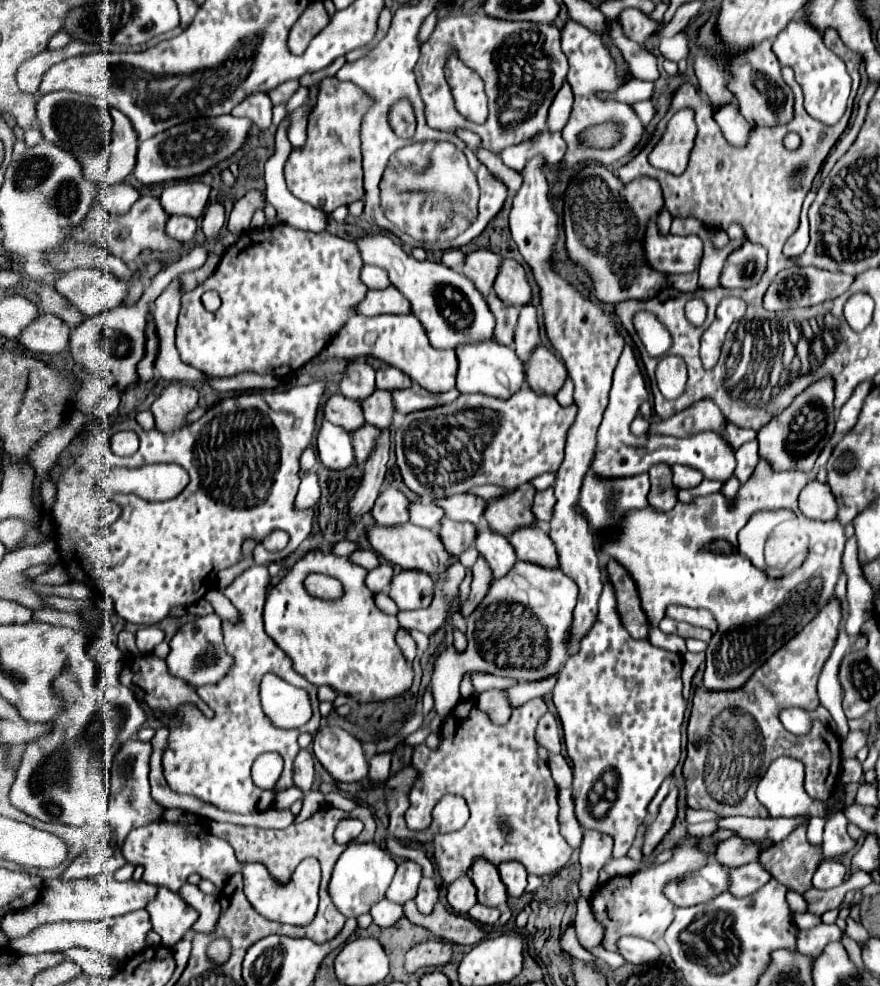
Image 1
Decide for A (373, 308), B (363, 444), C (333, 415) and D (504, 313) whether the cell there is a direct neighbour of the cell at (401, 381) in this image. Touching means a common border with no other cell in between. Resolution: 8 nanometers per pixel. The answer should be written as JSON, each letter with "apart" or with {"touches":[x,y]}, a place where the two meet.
{"A":"apart","B":"apart","C":"apart","D":"apart"}

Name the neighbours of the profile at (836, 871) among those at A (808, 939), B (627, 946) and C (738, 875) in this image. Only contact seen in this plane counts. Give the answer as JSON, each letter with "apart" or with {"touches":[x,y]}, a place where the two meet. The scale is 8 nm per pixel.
{"A":"apart","B":"apart","C":"apart"}

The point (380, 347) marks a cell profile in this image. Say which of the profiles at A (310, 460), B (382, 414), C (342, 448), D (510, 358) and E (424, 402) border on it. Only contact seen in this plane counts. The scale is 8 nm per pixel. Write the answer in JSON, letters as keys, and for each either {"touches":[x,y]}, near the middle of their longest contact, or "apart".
{"A":"apart","B":"apart","C":"apart","D":{"touches":[457,370]},"E":{"touches":[431,391]}}

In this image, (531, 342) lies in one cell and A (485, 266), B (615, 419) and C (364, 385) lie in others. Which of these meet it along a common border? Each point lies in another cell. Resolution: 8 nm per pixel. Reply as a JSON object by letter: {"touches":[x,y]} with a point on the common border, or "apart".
{"A":"apart","B":"apart","C":"apart"}

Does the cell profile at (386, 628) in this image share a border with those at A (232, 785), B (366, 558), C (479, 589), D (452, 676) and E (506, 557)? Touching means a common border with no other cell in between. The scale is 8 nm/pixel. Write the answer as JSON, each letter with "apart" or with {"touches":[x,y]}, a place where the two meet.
{"A":{"touches":[280,647]},"B":{"touches":[358,564]},"C":"apart","D":"apart","E":"apart"}

